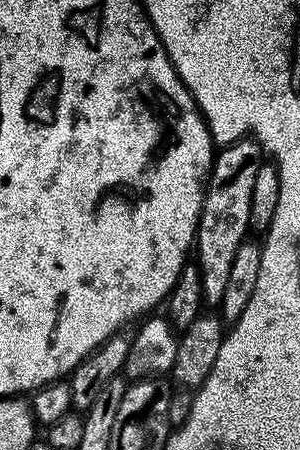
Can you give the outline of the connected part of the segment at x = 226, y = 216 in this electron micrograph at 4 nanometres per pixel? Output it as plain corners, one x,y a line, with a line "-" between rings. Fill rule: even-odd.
249,137
222,147
214,155
193,247
194,253
199,253
197,265
201,272
203,301
208,307
218,308
221,304
233,260
237,257
237,248
241,248
241,244
248,241
247,230
252,229
253,184
257,180
257,168
261,168
264,161
263,149
255,143
254,138

